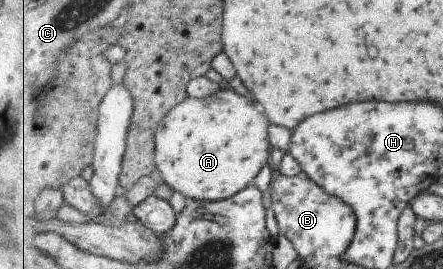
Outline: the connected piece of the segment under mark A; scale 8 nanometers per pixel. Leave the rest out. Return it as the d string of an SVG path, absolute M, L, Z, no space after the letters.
M231 87L209 97L189 98L161 121L156 133L157 169L161 180L173 192L195 201L221 201L253 184L255 176L269 165L268 115Z

